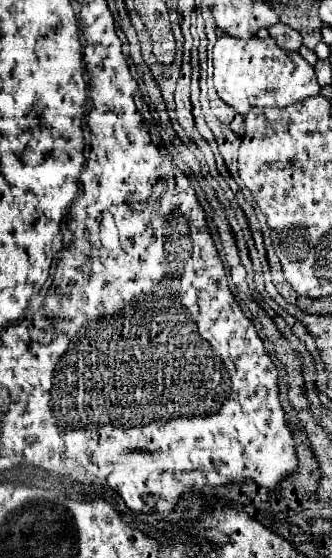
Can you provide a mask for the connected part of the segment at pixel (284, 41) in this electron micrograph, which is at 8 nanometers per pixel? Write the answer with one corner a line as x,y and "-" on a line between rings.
277,23
273,25
273,33
269,29
269,35
279,43
279,47
285,47
285,49
299,49
301,47
301,33
291,29
289,25
283,25
283,23

